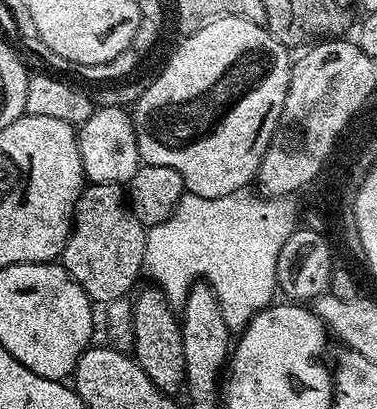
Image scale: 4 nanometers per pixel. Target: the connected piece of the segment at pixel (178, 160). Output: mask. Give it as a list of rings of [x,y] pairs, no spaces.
[[[214,18],[182,38],[185,39],[178,44],[177,51],[170,56],[169,63],[161,70],[161,75],[154,82],[150,81],[146,85],[143,96],[139,96],[139,100],[132,107],[131,113],[135,128],[135,140],[139,144],[139,156],[146,166],[175,168],[175,172],[179,172],[179,176],[183,176],[185,189],[188,193],[204,198],[227,196],[236,190],[246,189],[256,179],[257,170],[261,167],[261,161],[267,152],[267,144],[271,144],[271,136],[279,124],[279,116],[283,112],[283,100],[287,100],[291,69],[290,51],[283,43],[273,38],[265,26],[251,24],[251,20],[239,20],[238,18]]]

